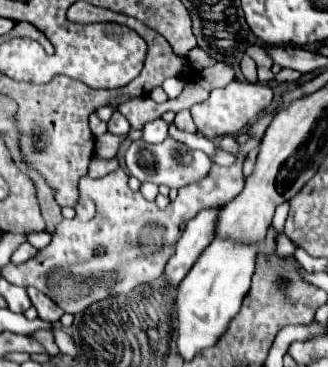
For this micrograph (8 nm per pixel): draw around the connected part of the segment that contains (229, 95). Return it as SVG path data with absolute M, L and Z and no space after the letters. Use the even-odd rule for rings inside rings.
M232 80L228 86L212 90L208 100L196 104L190 108L190 114L194 118L194 124L198 126L198 132L206 138L220 138L220 136L232 136L238 134L242 128L252 124L266 106L272 102L272 88L258 82L246 82L246 80Z

